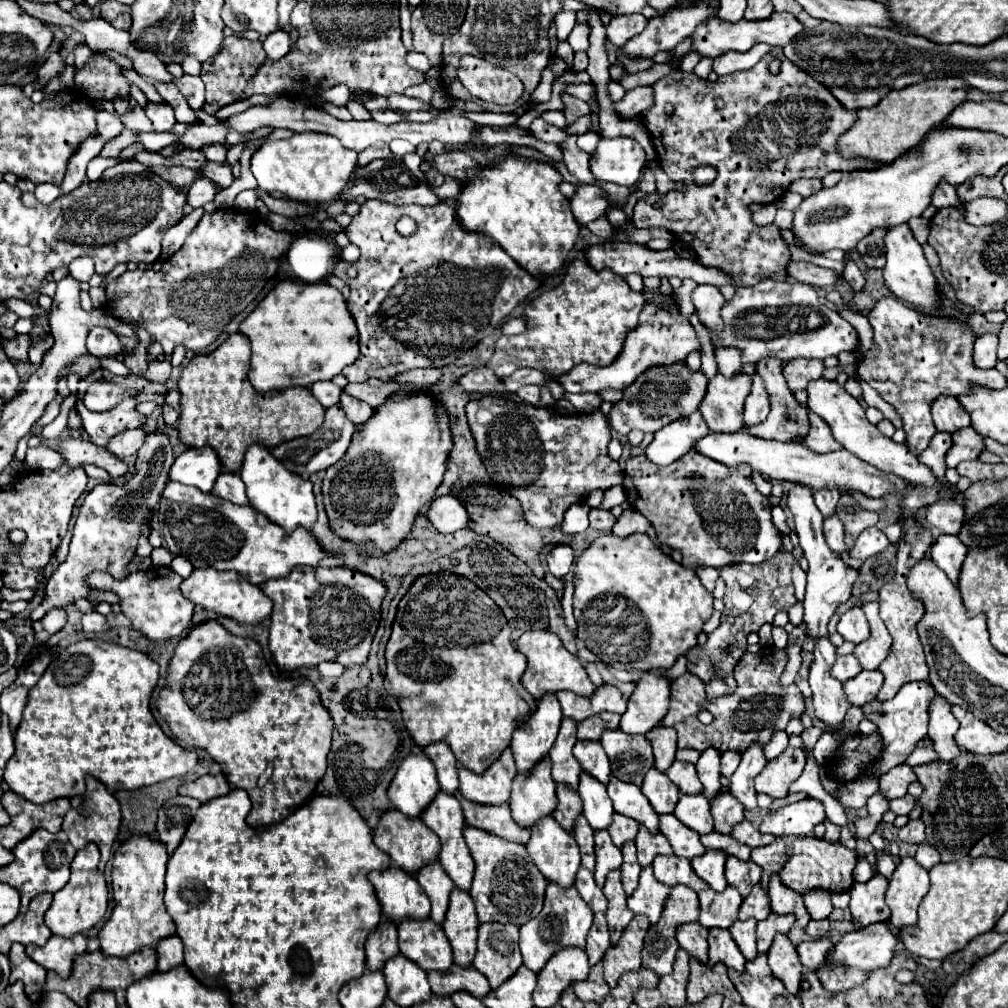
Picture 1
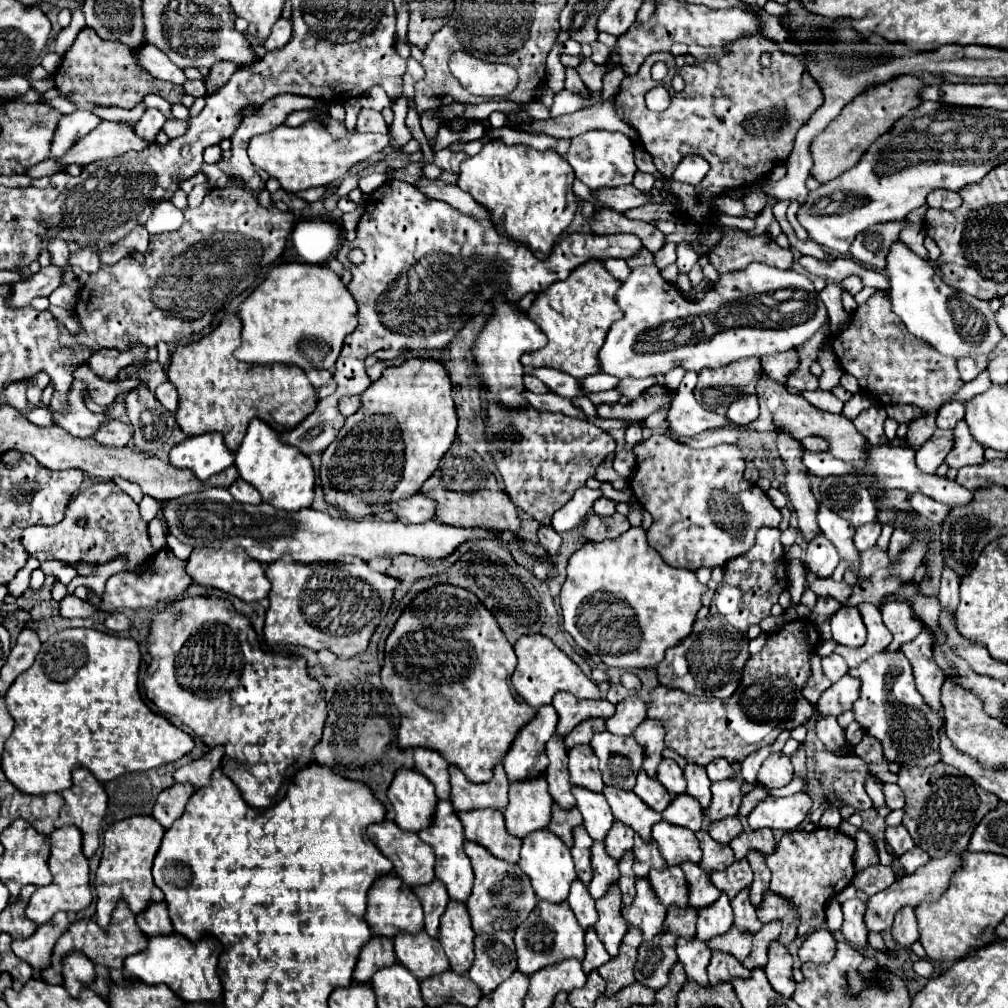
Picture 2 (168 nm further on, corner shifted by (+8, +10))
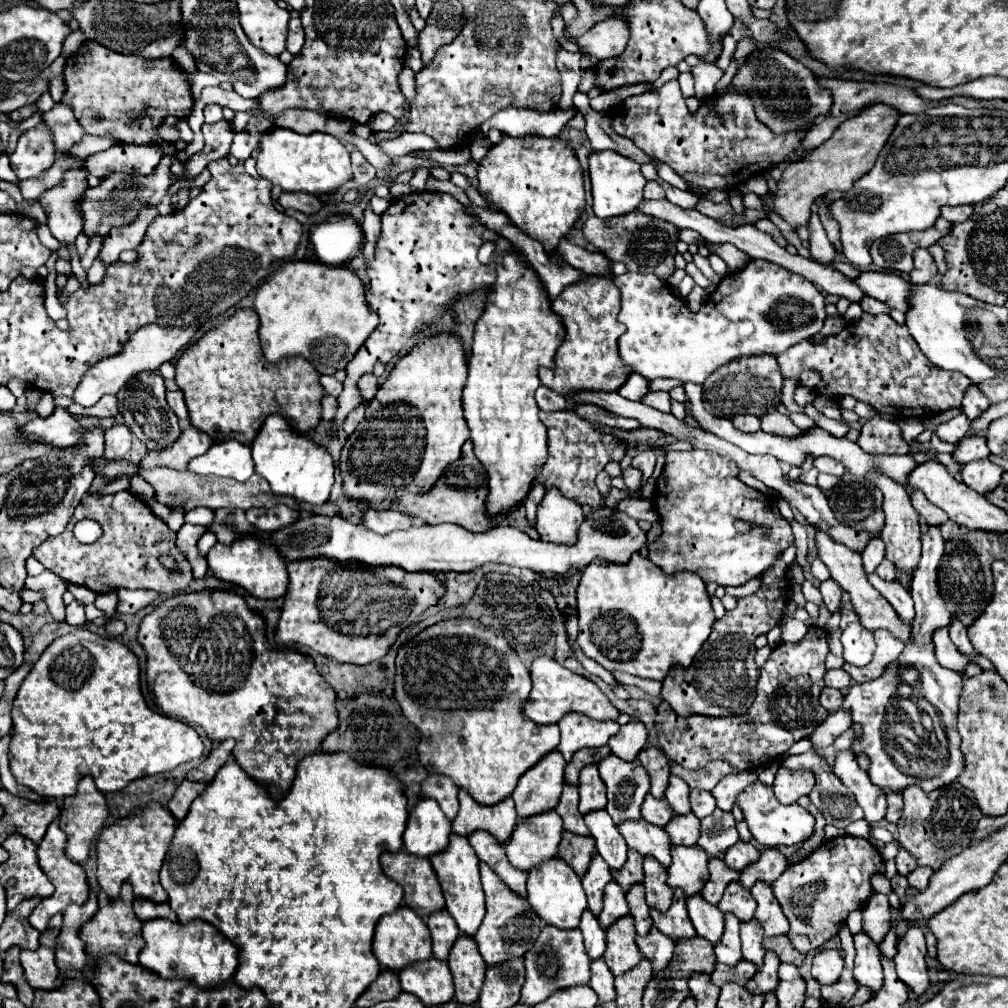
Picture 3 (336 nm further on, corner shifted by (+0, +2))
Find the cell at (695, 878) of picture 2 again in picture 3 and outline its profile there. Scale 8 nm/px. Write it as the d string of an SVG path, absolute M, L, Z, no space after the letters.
M700 894L686 898L686 902L696 934L700 938L706 938L712 946L716 946L716 942L720 942L724 932L724 914L718 910L718 906L704 902Z

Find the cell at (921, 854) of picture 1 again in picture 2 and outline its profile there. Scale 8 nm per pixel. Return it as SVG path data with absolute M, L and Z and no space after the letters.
M916 846L916 848L908 850L908 854L902 854L898 860L900 860L902 868L904 868L908 874L912 874L916 868L924 866L924 862L928 862L930 856L928 856L924 850L920 850L920 848Z

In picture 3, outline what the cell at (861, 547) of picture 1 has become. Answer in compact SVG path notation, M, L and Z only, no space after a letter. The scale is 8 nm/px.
M874 538L874 540L870 540L870 544L866 546L866 550L862 552L864 572L872 574L882 560L884 560L884 542L882 542L880 538Z

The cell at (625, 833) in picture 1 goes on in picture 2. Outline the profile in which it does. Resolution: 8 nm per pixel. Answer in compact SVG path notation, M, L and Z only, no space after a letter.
M614 822L612 830L604 838L604 844L606 844L608 854L620 860L624 850L630 850L634 844L634 830L630 826L624 826L622 822Z

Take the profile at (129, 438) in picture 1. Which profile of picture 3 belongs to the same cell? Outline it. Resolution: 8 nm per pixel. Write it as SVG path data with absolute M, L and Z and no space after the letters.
M112 426L106 430L106 448L104 448L104 458L116 460L124 456L130 450L132 444L132 432L126 426Z

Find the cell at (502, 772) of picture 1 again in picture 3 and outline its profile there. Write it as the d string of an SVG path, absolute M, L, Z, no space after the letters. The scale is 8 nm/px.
M460 790L458 800L460 812L452 822L452 832L456 832L458 836L468 836L476 830L486 830L500 844L506 844L510 840L518 820L512 798L506 798L496 806L480 806L476 804L476 800L464 794L464 790Z

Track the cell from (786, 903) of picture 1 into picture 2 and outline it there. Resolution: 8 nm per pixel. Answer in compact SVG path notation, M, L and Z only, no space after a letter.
M768 892L756 910L764 924L770 920L782 920L784 928L778 938L782 944L788 944L796 938L796 910L792 910L792 902L784 902L784 898Z

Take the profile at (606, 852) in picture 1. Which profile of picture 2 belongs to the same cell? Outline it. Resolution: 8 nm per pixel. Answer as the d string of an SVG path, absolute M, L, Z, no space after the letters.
M594 842L592 844L592 870L594 878L588 886L588 892L592 898L600 898L608 890L610 884L618 880L618 862L614 858L608 858L608 852L604 850L604 842Z

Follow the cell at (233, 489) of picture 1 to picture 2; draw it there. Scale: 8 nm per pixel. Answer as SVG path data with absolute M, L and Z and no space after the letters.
M238 478L234 484L230 484L230 494L238 500L238 502L244 502L244 504L260 504L262 498L260 494L256 492L256 488L252 488L248 482L244 482L242 478Z

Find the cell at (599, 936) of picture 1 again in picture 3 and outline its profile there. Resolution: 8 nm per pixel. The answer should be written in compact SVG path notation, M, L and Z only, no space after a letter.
M604 958L594 960L592 966L590 966L590 972L592 972L592 978L590 978L588 986L598 994L600 1004L616 1000L616 992L614 992L614 976L612 976L612 972L608 970Z

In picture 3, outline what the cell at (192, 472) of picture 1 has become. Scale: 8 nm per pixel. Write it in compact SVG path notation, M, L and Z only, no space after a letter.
M236 440L212 444L206 454L190 462L188 470L194 474L216 474L234 478L238 482L246 482L254 474L250 446L244 446Z

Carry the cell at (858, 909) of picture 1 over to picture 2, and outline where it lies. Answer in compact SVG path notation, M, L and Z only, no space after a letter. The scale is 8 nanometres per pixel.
M848 900L842 904L844 912L844 924L842 924L842 934L846 940L854 942L856 946L864 946L868 938L868 930L864 926L864 902L862 900Z

